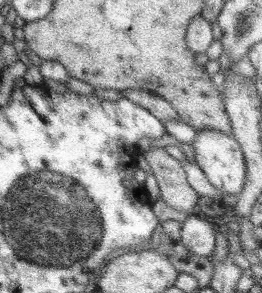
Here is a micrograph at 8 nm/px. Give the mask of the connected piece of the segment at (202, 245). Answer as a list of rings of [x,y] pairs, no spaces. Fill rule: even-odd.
[[[193,212],[181,224],[181,242],[193,254],[211,257],[216,246],[215,226],[204,220],[199,212]]]

